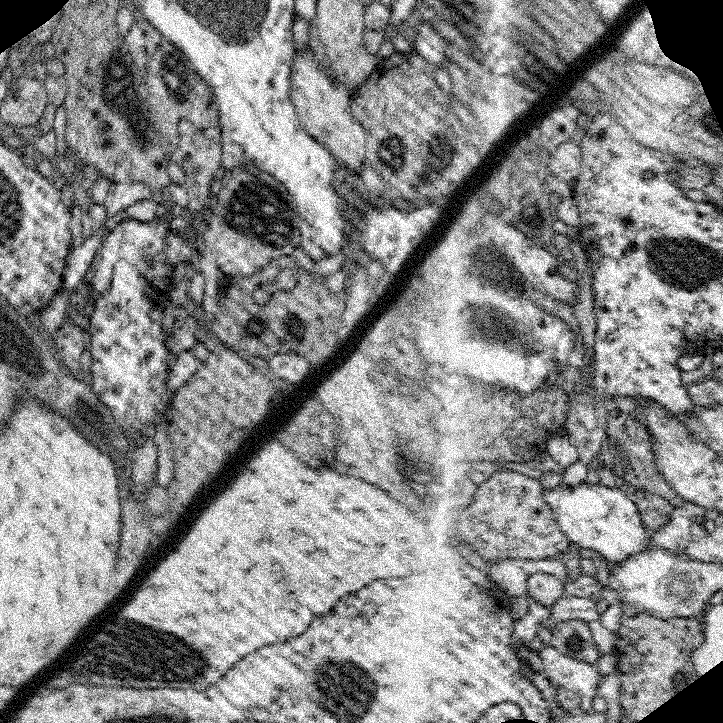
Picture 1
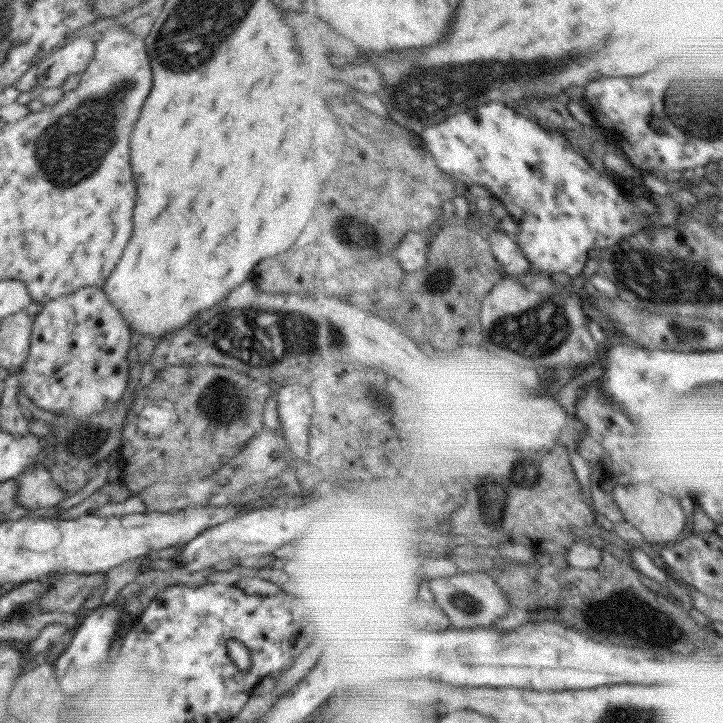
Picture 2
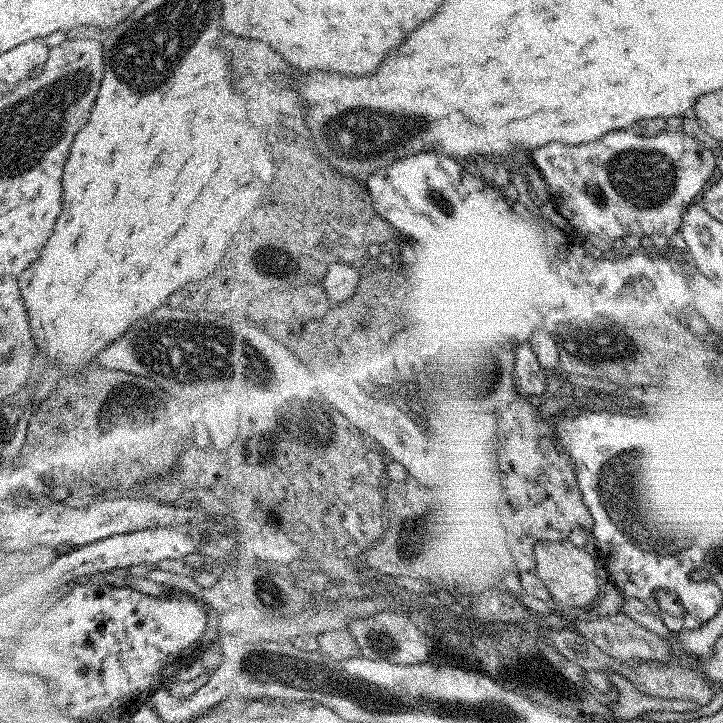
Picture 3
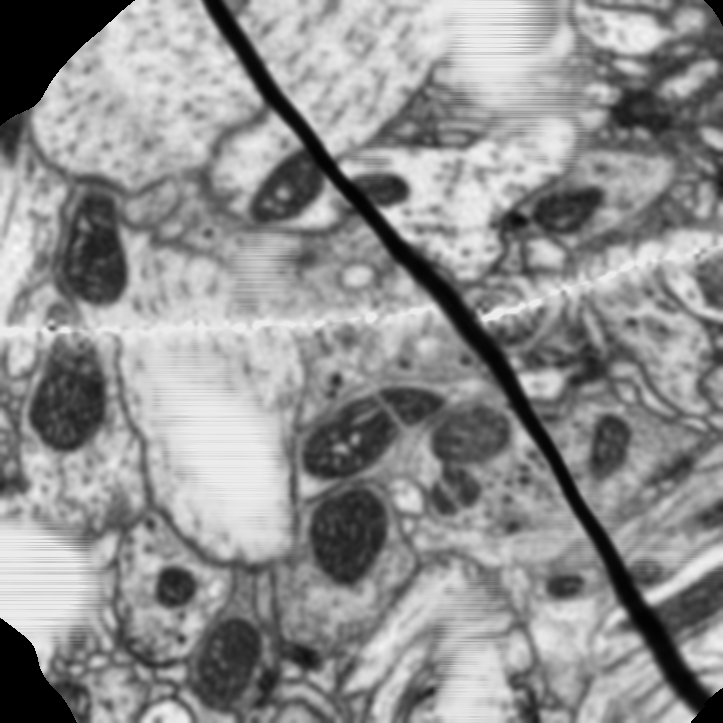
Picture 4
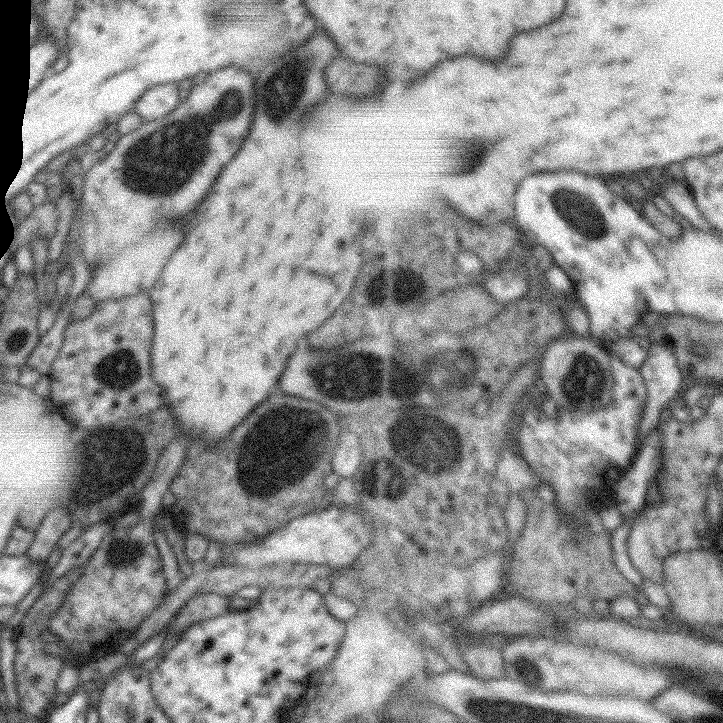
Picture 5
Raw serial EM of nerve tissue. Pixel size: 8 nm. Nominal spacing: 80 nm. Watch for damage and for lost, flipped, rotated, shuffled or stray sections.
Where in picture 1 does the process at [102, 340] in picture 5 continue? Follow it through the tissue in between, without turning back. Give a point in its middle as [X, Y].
[510, 517]

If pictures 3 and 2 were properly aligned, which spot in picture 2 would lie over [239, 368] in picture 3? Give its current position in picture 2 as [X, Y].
[326, 343]

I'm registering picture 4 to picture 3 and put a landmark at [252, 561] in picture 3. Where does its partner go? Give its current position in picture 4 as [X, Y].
[524, 576]

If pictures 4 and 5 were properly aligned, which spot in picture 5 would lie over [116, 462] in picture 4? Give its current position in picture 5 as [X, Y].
[157, 239]

